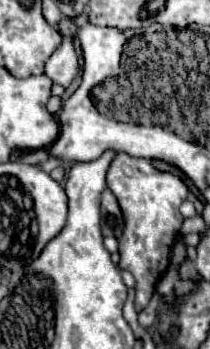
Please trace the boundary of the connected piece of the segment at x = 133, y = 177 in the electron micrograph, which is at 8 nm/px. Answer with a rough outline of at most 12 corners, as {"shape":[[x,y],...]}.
{"shape":[[116,154],[108,174],[126,228],[120,268],[136,312],[170,266],[188,186]]}

